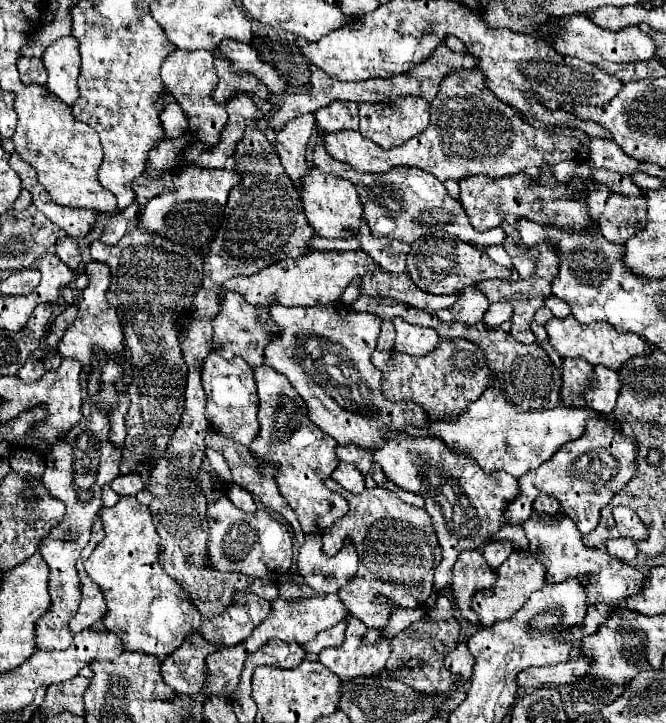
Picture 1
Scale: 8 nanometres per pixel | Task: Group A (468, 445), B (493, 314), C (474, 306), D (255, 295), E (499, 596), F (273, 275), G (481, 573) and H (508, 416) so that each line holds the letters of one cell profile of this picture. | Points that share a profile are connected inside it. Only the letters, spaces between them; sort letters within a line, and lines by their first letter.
A H
B
C
D F
E
G

